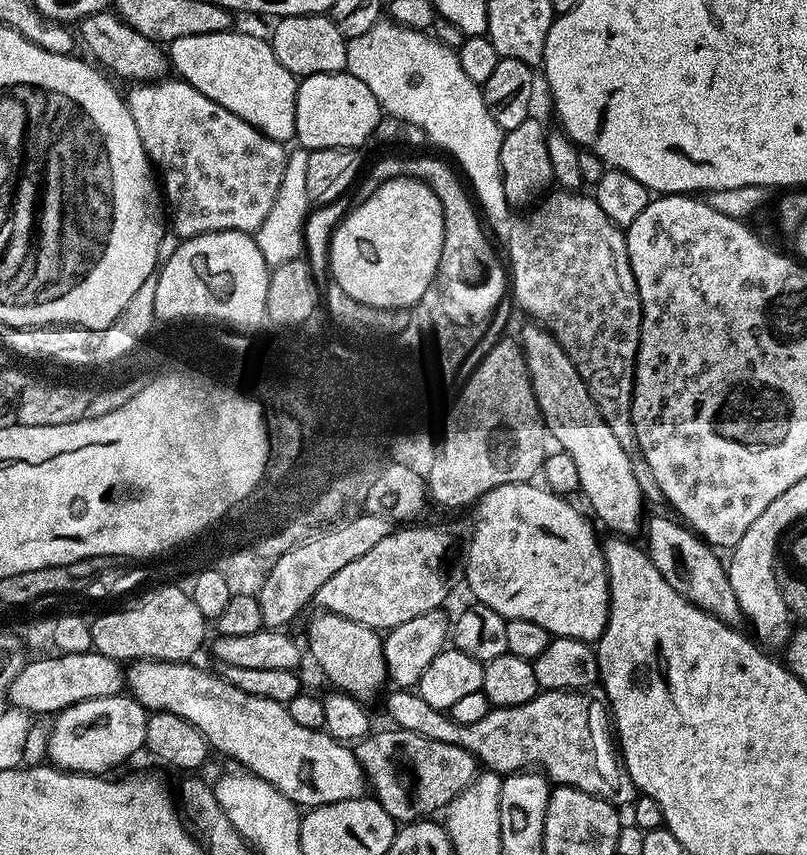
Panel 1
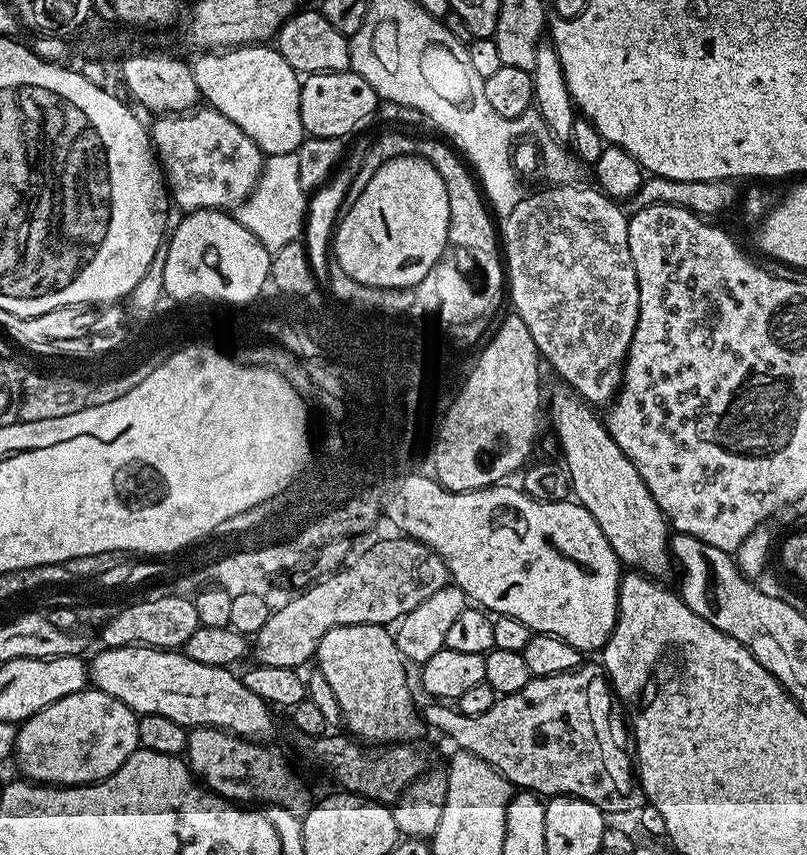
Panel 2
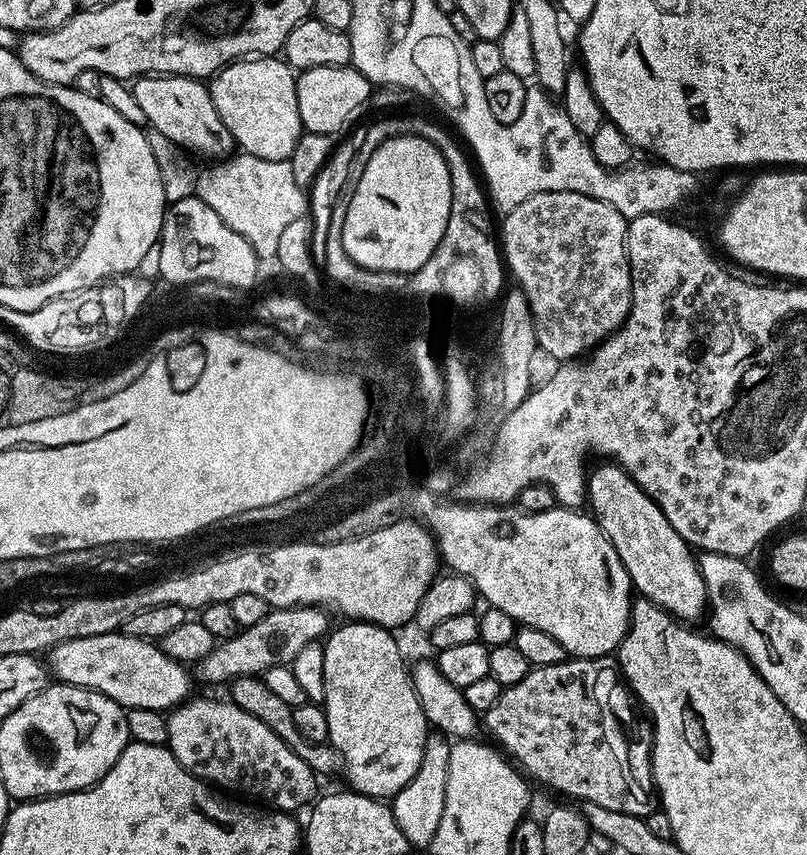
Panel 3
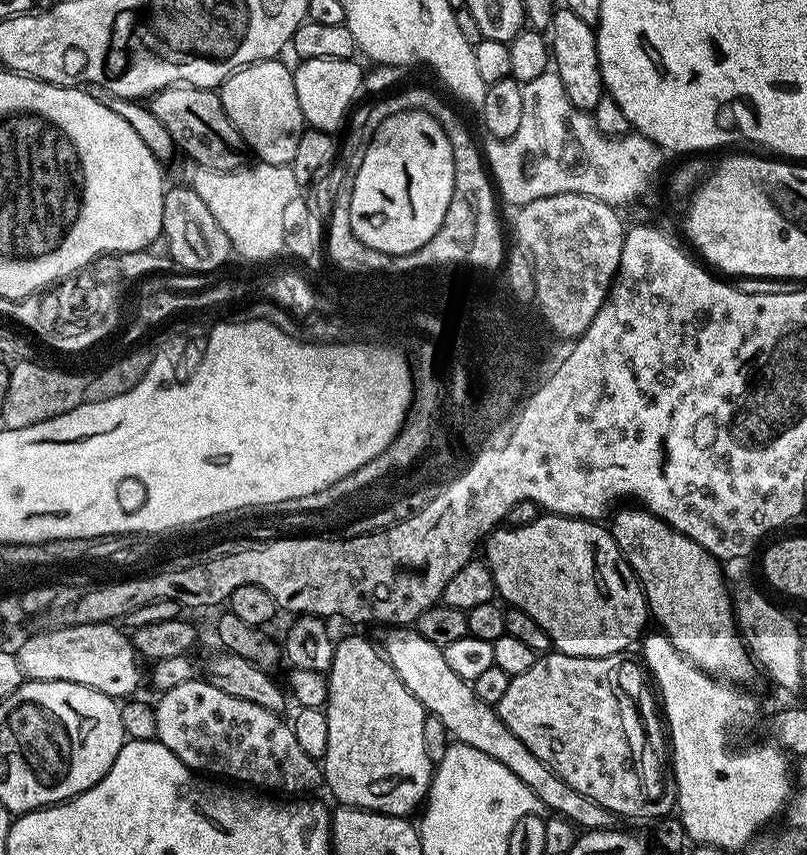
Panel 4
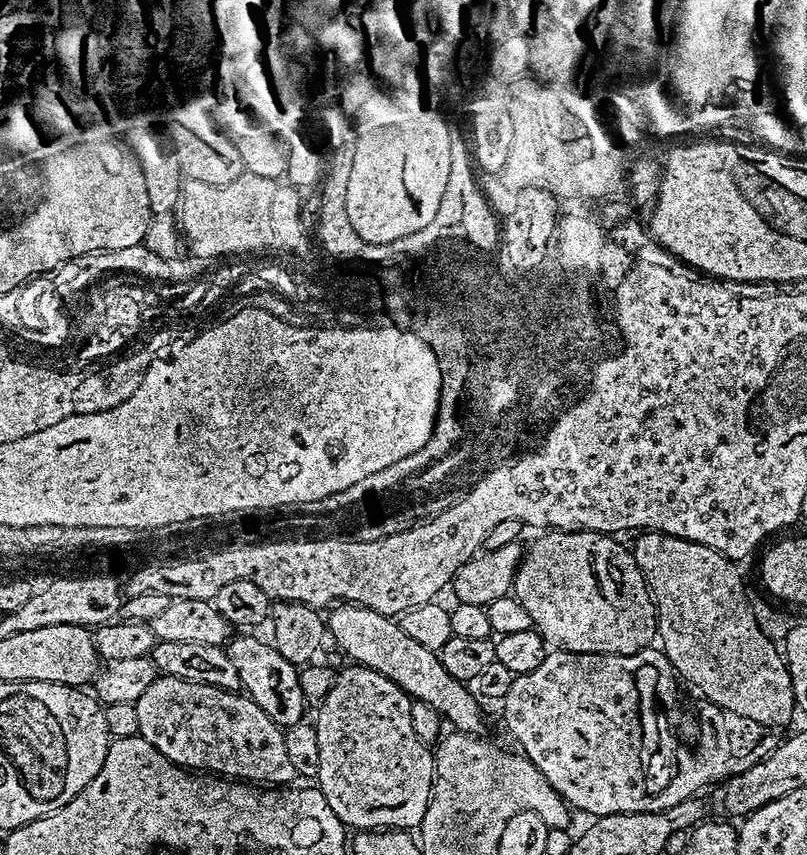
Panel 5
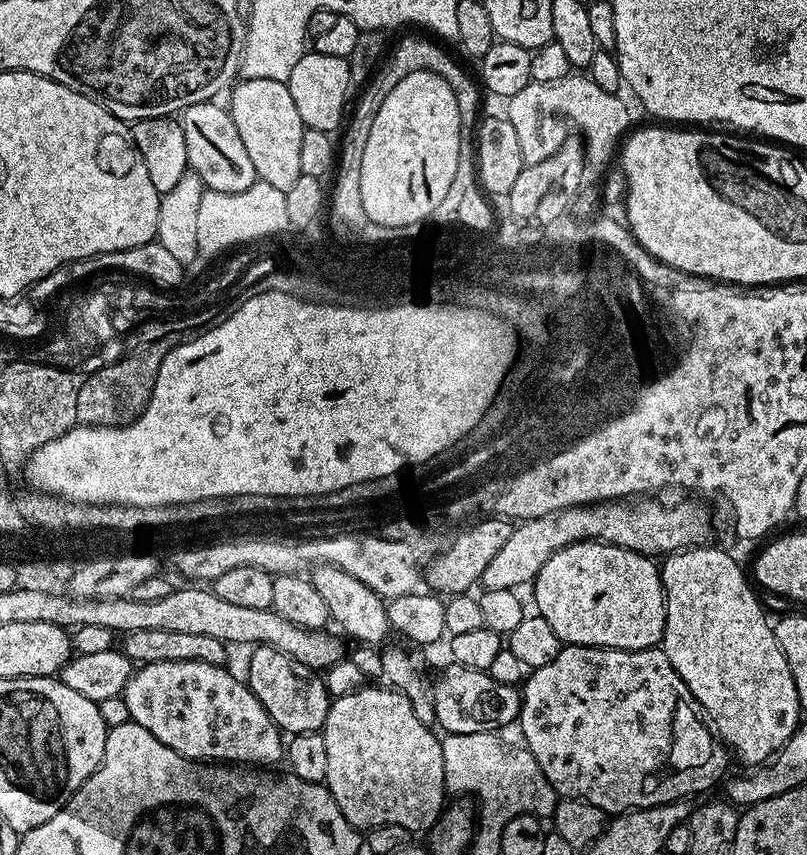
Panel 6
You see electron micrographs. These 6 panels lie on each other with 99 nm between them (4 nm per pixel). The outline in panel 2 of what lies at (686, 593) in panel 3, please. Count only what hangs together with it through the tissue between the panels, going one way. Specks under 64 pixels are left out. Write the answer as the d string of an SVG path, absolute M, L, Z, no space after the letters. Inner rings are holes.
M559 386L552 392L552 424L556 427L556 436L560 439L562 463L572 476L572 490L575 499L598 522L602 534L610 542L621 565L632 570L639 570L645 576L664 578L670 565L670 525L654 502L650 490L642 482L638 470L634 470L634 462L622 454L618 442L608 432L607 423L595 416L593 409L567 387Z

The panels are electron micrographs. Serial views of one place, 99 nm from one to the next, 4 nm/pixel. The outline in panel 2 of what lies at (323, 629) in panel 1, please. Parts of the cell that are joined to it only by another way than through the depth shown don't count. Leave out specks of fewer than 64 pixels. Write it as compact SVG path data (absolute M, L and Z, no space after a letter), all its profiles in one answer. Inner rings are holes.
M359 624L358 626L338 626L330 630L322 638L314 657L318 670L330 682L330 690L334 690L334 698L338 698L338 706L342 724L357 741L379 746L389 742L416 742L426 732L426 725L418 711L418 704L412 701L412 688L408 685L406 661L400 655L396 645L396 637L385 625Z

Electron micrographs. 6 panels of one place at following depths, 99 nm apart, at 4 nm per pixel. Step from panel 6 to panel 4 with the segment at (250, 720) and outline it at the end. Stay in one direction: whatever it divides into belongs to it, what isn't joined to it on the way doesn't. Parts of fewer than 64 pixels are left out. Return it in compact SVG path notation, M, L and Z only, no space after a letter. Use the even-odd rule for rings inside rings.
M193 678L166 690L154 704L156 739L186 767L200 774L213 772L225 776L225 781L272 794L308 794L311 788L321 787L321 765L298 746L291 723L283 720L283 715L262 710L262 706L254 706L246 698L234 698L234 694L200 679Z

